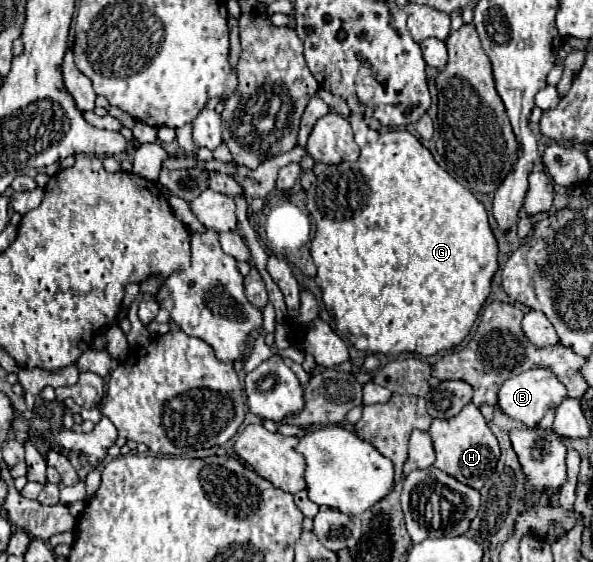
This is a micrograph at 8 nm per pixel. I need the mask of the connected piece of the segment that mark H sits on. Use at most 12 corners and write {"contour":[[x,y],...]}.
{"contour":[[474,403],[428,429],[434,467],[482,489],[500,457]]}

